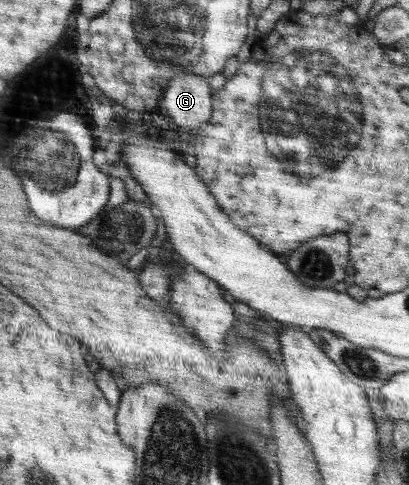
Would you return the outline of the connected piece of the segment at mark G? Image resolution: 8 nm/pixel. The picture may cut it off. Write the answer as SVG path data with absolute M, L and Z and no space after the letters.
M200 75L172 77L161 104L163 113L180 130L195 132L210 120L213 97L208 78Z

